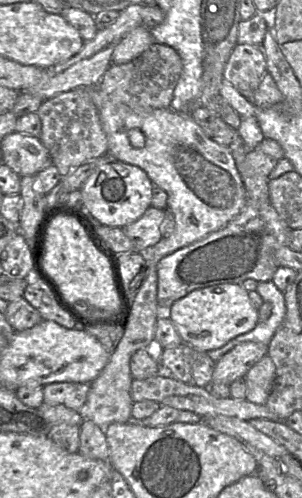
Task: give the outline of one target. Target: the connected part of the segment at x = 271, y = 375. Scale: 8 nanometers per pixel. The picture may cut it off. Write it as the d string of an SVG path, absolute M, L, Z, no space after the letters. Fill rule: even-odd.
M267 354L244 376L246 399L255 404L265 404L272 391L275 377L275 364Z

